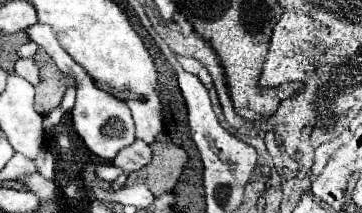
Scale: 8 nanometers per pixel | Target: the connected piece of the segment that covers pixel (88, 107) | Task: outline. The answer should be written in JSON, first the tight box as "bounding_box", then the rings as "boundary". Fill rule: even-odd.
{"bounding_box":[25,24,135,160],"boundary":[[[33,24],[25,32],[27,32],[29,40],[33,40],[37,46],[45,48],[45,52],[53,58],[59,70],[75,78],[76,100],[75,108],[73,108],[73,124],[75,124],[77,134],[87,144],[87,148],[93,154],[97,154],[99,158],[103,158],[103,160],[113,160],[119,154],[119,150],[123,150],[129,144],[133,144],[133,140],[135,140],[135,124],[133,124],[129,106],[125,102],[121,102],[119,98],[115,98],[113,94],[97,88],[93,84],[93,80],[89,80],[89,75],[86,71],[59,46],[59,42],[53,36],[53,30],[49,26]]]}

